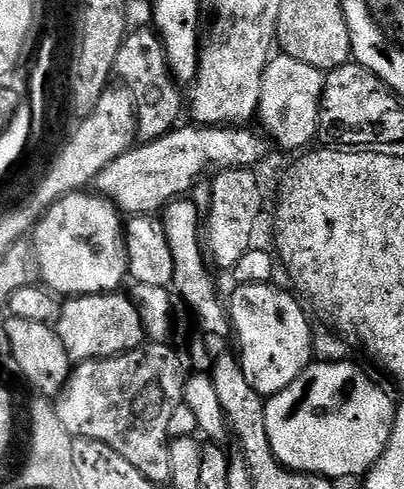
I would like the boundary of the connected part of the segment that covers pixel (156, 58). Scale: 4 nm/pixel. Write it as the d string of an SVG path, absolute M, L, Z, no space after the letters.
M133 29L127 34L122 48L118 48L112 73L119 85L128 90L136 102L136 137L141 143L153 142L166 136L181 121L180 113L183 110L185 113L186 98L180 95L181 87L172 77L164 45L155 29Z

